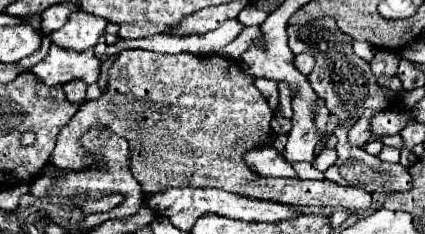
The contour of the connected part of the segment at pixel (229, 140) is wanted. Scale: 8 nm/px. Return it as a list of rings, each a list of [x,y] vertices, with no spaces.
[[[124,50],[116,56],[116,60],[112,62],[112,66],[108,68],[108,84],[106,84],[106,90],[100,98],[96,100],[88,100],[76,114],[74,118],[70,120],[70,124],[64,126],[64,130],[58,134],[58,142],[56,142],[56,148],[52,152],[52,158],[50,162],[54,166],[58,166],[60,170],[88,170],[88,168],[94,168],[94,166],[102,166],[102,162],[96,158],[96,156],[90,156],[86,154],[84,146],[80,144],[80,136],[86,134],[90,128],[94,126],[100,126],[102,130],[110,130],[114,132],[116,136],[122,136],[130,142],[130,172],[134,174],[134,178],[140,182],[142,190],[146,194],[152,194],[154,190],[166,190],[166,188],[184,188],[184,186],[190,186],[190,188],[220,188],[220,190],[226,190],[226,192],[232,192],[232,194],[240,194],[240,196],[246,196],[246,198],[254,198],[254,200],[270,200],[270,202],[282,202],[282,204],[292,204],[292,206],[317,206],[320,208],[348,208],[348,210],[366,210],[370,208],[372,204],[372,196],[366,192],[363,188],[352,186],[340,186],[330,182],[329,180],[292,180],[292,178],[264,178],[256,172],[252,172],[242,156],[248,152],[248,150],[254,150],[254,148],[260,148],[266,144],[272,128],[270,128],[270,120],[272,120],[274,112],[270,110],[266,98],[262,98],[260,90],[252,86],[252,76],[248,76],[240,66],[238,62],[230,60],[230,58],[222,58],[218,54],[212,54],[212,56],[196,56],[196,54],[156,54],[156,52],[148,52],[148,50]]]

